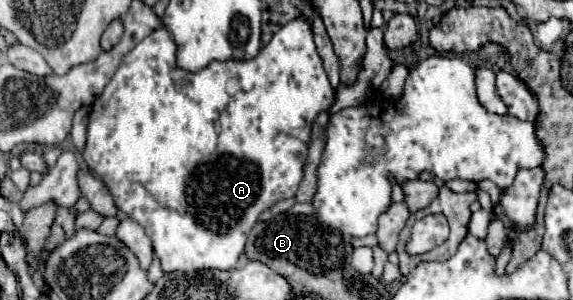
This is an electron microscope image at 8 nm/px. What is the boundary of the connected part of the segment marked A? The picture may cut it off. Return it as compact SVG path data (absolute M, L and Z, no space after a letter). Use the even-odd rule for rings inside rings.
M297 18L297 20L291 20L289 24L285 24L271 38L271 42L261 48L261 52L253 60L213 62L211 66L203 68L201 72L187 74L185 70L175 66L175 50L177 50L177 46L175 46L171 34L167 32L165 26L159 26L159 30L151 32L129 54L125 54L115 76L105 86L103 94L91 106L83 160L93 170L93 174L101 176L101 180L113 194L117 208L123 214L131 216L135 222L139 222L143 228L147 228L147 236L151 238L153 252L161 260L163 272L183 272L185 274L185 272L197 272L197 270L209 270L209 268L211 270L231 270L239 264L243 246L247 242L247 234L255 226L259 214L269 210L279 200L295 196L295 190L299 188L299 182L303 180L303 162L307 158L307 142L311 138L311 124L319 112L323 112L331 106L333 88L327 80L321 58L315 50L311 26L307 24L305 18Z

